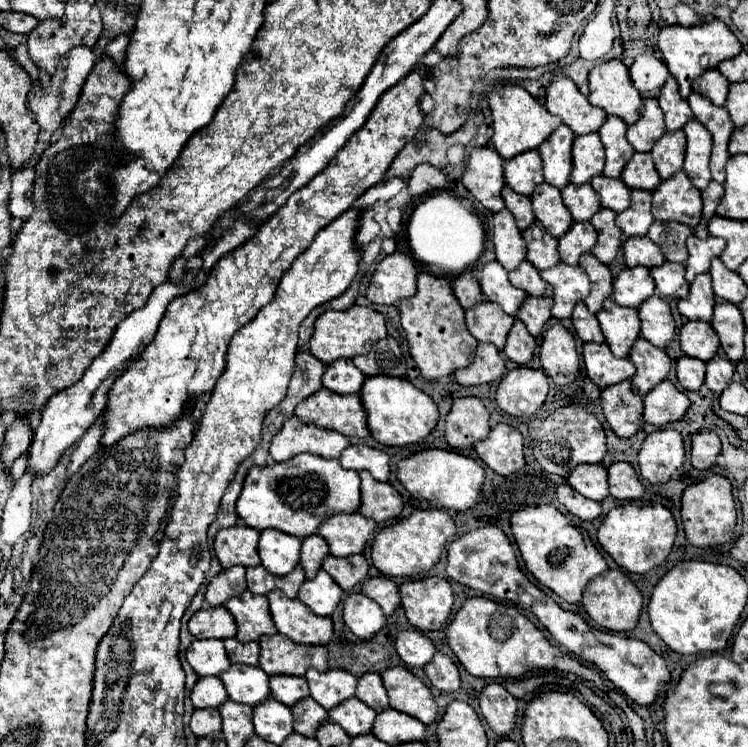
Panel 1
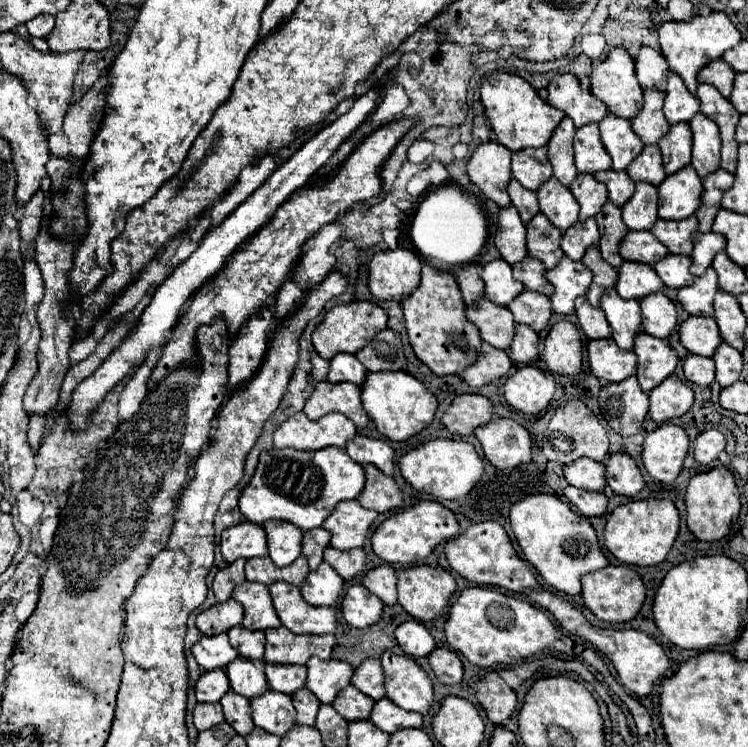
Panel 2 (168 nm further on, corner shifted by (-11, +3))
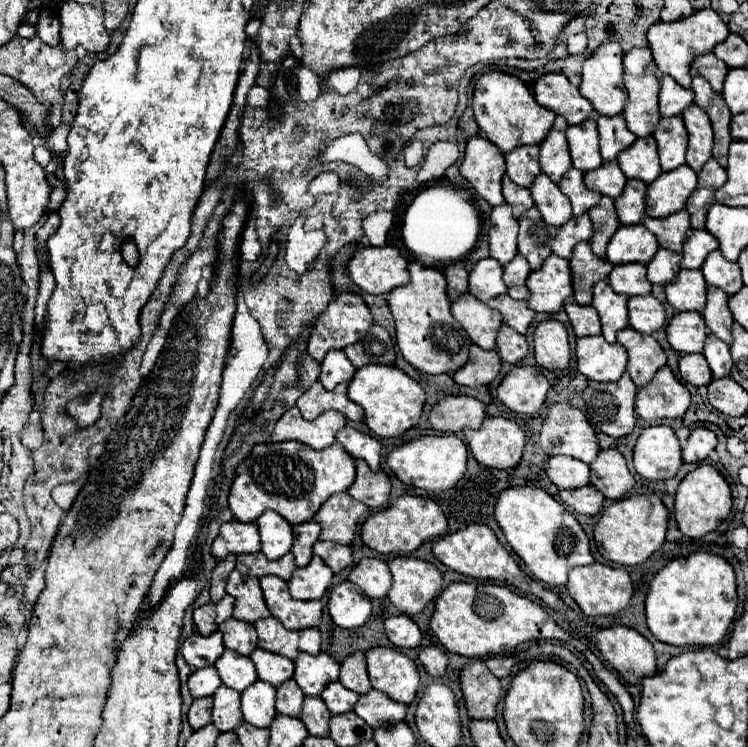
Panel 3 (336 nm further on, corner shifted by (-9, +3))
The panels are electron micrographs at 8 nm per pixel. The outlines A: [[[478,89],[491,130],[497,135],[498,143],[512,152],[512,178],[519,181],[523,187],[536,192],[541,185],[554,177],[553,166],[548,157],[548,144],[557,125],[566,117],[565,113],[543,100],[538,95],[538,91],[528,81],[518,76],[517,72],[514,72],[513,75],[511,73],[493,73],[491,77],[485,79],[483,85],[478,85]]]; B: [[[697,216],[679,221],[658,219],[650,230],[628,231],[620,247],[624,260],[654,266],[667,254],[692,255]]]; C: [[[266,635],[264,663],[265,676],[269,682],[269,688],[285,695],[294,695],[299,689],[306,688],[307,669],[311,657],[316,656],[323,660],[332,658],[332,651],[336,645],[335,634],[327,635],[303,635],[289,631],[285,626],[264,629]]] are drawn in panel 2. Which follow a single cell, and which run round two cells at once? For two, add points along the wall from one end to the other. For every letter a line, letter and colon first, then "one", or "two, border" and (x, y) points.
A: two, border (547, 146), (527, 147), (512, 152)
B: two, border (650, 229), (650, 232), (669, 253)
C: two, border (266, 664), (293, 663), (305, 666)

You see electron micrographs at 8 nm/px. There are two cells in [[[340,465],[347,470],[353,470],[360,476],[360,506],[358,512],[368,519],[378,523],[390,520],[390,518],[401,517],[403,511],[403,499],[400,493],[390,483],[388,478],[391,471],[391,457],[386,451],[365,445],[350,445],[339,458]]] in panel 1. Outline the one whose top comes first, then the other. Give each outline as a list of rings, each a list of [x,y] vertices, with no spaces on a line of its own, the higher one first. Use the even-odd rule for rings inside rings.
[[[350,445],[339,458],[340,465],[347,470],[368,471],[375,480],[387,482],[391,471],[391,457],[386,451],[365,445]]]
[[[360,471],[360,506],[358,512],[378,523],[401,517],[403,499],[390,483],[380,482],[368,471]]]

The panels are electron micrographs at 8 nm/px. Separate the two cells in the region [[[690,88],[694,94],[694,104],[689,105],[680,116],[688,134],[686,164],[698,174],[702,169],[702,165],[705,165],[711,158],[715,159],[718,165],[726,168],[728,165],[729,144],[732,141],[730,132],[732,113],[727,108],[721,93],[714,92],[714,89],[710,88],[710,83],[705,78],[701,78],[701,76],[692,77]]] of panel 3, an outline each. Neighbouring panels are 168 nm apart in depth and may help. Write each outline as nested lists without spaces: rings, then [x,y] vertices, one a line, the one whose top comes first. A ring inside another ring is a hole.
[[[701,76],[692,77],[691,90],[694,94],[694,104],[704,109],[709,115],[710,125],[713,128],[714,145],[712,147],[712,158],[718,165],[726,168],[728,165],[728,149],[732,137],[730,124],[732,113],[723,99],[721,93],[714,92],[710,83]]]
[[[691,104],[680,117],[688,134],[686,164],[699,174],[702,165],[712,158],[714,134],[709,115],[697,104]]]

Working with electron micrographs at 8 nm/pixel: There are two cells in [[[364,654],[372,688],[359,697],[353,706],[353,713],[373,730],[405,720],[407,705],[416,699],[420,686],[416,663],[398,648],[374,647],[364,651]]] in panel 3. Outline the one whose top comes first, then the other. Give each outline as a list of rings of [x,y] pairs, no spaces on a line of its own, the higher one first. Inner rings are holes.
[[[398,648],[364,651],[371,686],[406,706],[416,699],[420,677],[416,663]]]
[[[371,688],[359,697],[352,711],[374,730],[405,720],[406,710],[407,706],[404,703],[393,701],[386,693]]]

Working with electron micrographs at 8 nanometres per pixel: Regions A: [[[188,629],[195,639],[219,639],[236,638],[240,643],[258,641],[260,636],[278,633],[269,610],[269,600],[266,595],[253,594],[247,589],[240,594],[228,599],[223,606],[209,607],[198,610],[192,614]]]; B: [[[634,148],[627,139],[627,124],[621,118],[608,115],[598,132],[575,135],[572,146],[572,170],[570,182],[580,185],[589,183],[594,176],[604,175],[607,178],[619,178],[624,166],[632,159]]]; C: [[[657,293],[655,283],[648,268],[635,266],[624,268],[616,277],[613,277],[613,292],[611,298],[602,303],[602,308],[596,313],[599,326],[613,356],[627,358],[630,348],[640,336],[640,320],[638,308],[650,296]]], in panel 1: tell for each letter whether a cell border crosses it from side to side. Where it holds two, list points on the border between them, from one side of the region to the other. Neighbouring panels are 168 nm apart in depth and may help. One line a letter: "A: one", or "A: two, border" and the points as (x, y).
A: two, border (223, 604), (235, 621), (235, 637)
B: two, border (598, 132), (597, 134), (604, 150), (603, 174)
C: two, border (611, 296), (620, 305), (637, 309)

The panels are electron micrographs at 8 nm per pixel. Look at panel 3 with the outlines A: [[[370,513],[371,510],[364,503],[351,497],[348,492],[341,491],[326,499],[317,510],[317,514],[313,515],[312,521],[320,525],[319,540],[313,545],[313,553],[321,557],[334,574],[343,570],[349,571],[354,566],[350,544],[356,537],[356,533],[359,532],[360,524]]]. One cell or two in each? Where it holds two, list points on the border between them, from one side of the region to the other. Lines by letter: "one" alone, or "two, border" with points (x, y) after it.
A: two, border (319, 540), (330, 540), (349, 546)

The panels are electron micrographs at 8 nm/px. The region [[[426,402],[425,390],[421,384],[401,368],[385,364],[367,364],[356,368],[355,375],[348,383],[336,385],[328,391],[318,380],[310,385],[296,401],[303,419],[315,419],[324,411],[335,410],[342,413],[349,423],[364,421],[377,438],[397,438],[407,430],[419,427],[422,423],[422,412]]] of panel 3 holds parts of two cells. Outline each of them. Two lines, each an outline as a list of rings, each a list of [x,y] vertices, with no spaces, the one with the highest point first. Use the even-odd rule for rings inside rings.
[[[367,364],[356,368],[355,375],[348,382],[347,397],[360,405],[364,412],[364,422],[377,438],[397,438],[407,430],[419,427],[426,402],[425,390],[421,384],[401,368],[385,364]]]
[[[318,380],[310,385],[296,401],[303,419],[315,419],[324,411],[335,410],[342,413],[349,423],[364,421],[364,412],[360,405],[347,397],[348,383],[336,385],[332,391],[328,391]]]

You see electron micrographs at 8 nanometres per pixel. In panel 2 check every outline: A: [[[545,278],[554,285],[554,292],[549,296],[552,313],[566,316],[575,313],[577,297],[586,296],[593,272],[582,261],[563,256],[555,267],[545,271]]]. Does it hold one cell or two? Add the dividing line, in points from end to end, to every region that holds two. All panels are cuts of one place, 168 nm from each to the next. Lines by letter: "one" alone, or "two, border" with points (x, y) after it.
A: one

